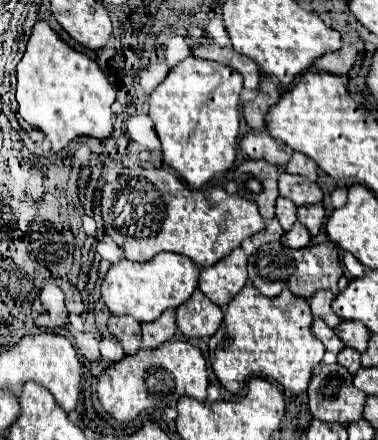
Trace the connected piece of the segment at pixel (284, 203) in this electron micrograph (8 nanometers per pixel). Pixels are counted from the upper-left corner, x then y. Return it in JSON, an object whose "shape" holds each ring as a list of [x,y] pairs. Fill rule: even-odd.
{"shape":[[[286,198],[276,200],[276,218],[284,230],[292,228],[292,224],[296,222],[296,206],[292,204],[292,200]]]}

